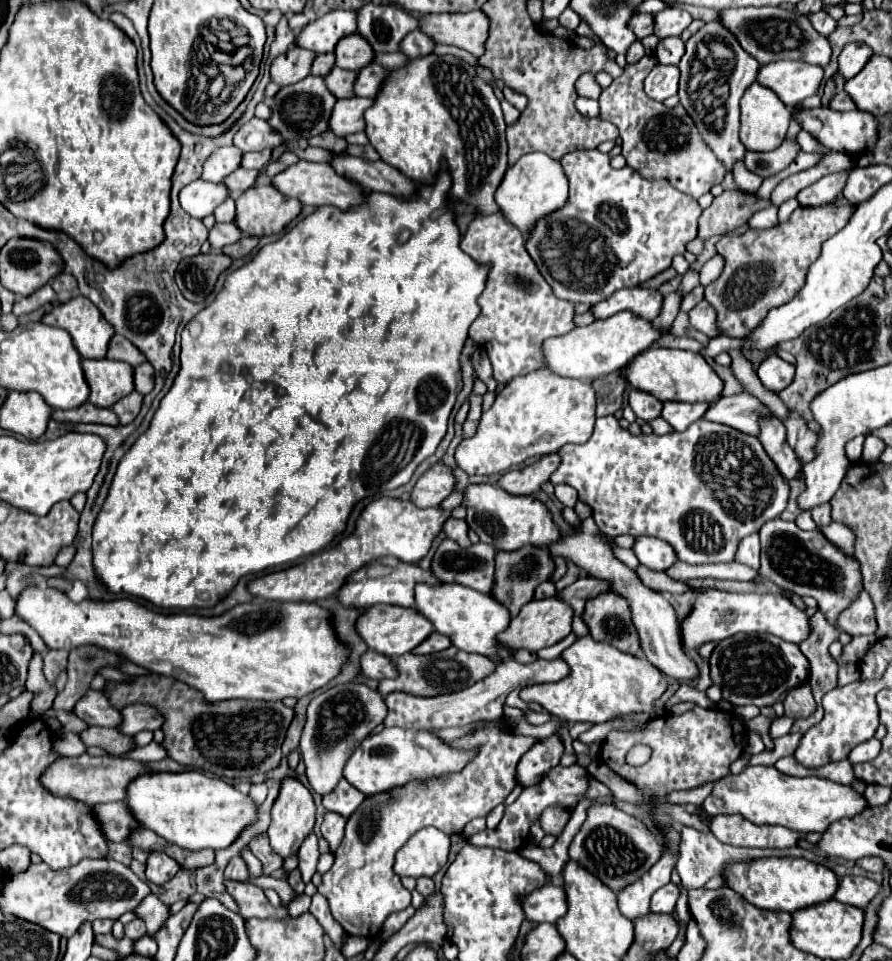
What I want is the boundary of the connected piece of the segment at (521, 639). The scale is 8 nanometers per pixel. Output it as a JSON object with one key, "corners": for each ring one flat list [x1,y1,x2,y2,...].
{"corners":[[554,597,552,599,542,599,542,601,534,599,510,621,508,629,498,635,498,643,502,643,502,647,510,649,512,653,516,653,520,649,528,649,528,651,536,653,536,651,540,651,544,647,550,647,550,645,558,643,566,635,570,635,572,615,574,613,572,613,570,605,566,605,566,603,562,603,562,601,554,599]]}

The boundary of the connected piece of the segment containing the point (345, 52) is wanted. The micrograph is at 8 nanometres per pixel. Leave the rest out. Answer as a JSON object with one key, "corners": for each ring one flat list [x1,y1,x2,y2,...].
{"corners":[[350,33,350,37,342,37,334,53,336,53,336,65,350,71,358,71,366,67,374,57,374,51,360,33]]}

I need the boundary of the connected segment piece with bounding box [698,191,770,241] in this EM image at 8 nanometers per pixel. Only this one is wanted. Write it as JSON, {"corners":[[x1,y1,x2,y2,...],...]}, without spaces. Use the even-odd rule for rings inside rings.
{"corners":[[724,191,700,215,698,237,702,241,706,241,712,235,730,233,730,231,746,225,746,221,750,219,752,213,756,213,758,209,764,209,768,205,770,205,770,201,758,201,754,195,746,195,740,191]]}

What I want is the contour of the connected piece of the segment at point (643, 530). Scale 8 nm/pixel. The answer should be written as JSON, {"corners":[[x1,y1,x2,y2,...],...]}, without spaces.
{"corners":[[606,415,596,419,594,433,586,443,564,445,558,455,562,463,550,481,554,485,572,485,580,501,592,507,592,517,602,533,608,537,628,533,634,537,652,535,664,539,674,547,676,557,690,565,732,561,738,543,746,535,758,533,766,521,778,517,786,509,790,495,790,485,778,473,778,467,770,461,756,437,706,419,696,421,686,431,632,435,620,427,614,415]]}

